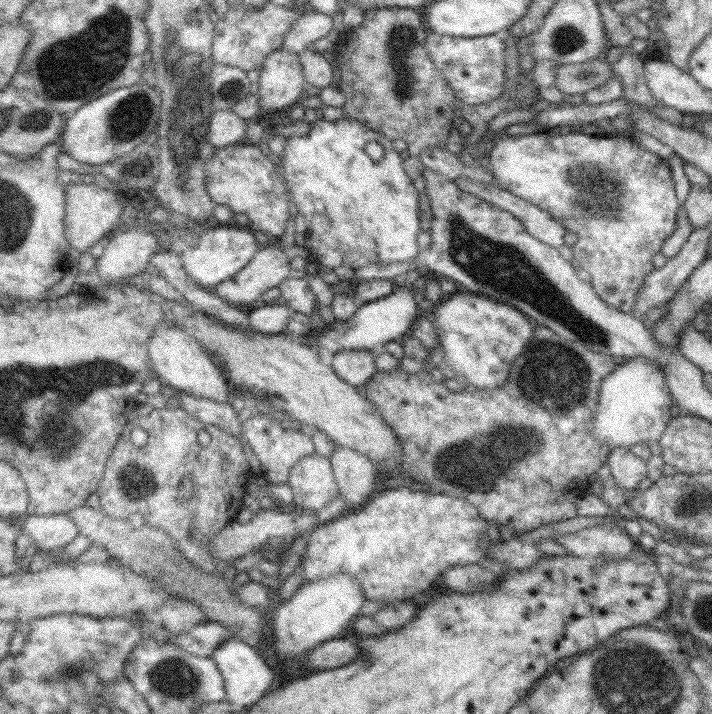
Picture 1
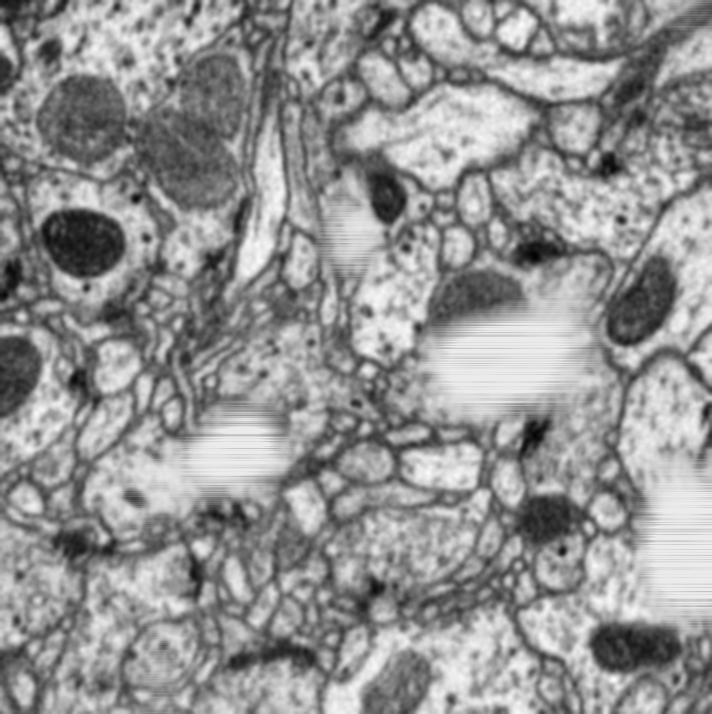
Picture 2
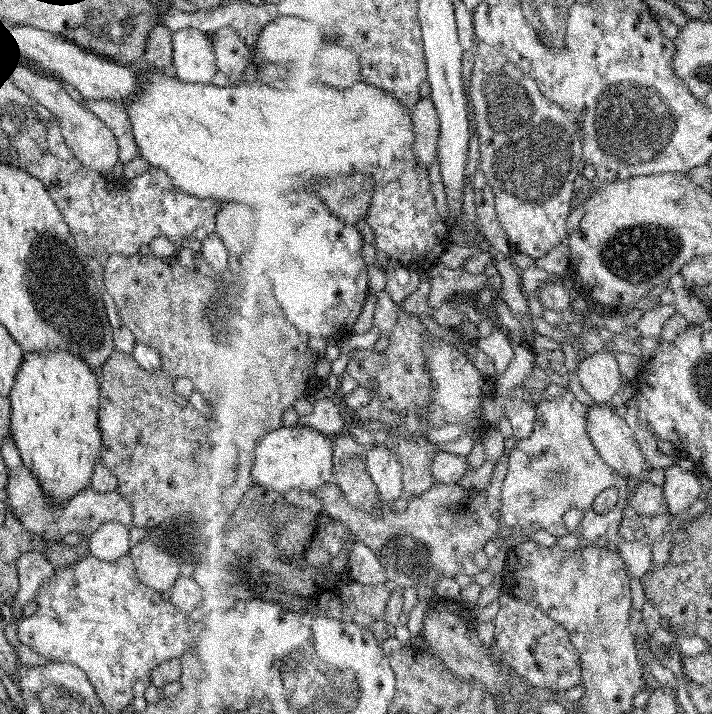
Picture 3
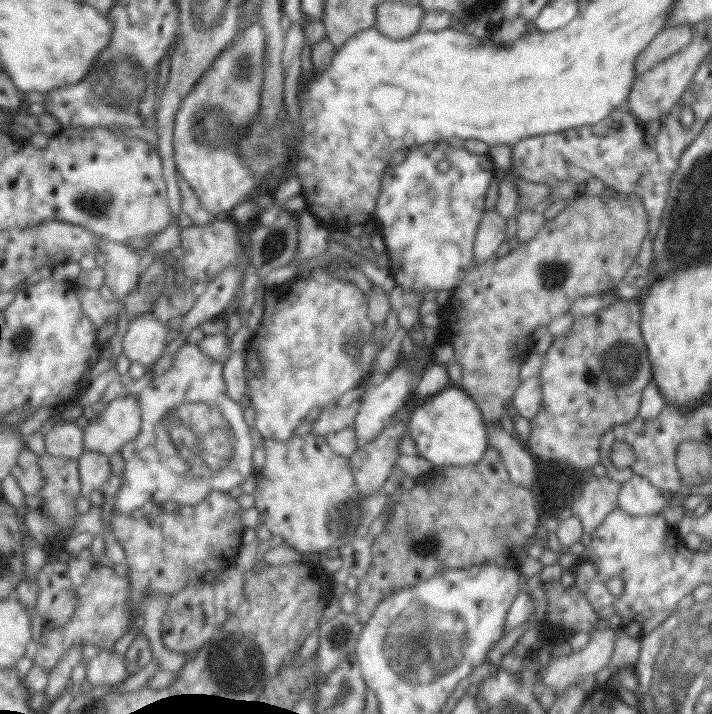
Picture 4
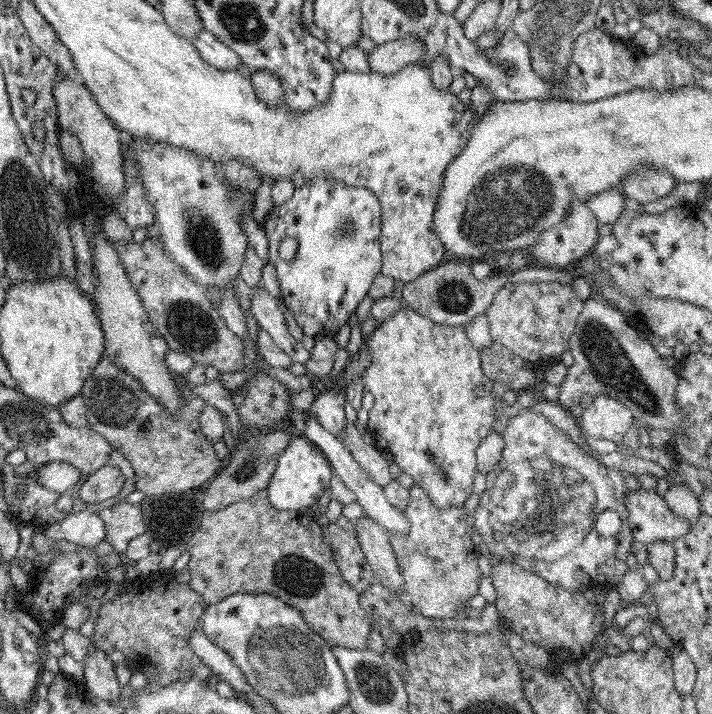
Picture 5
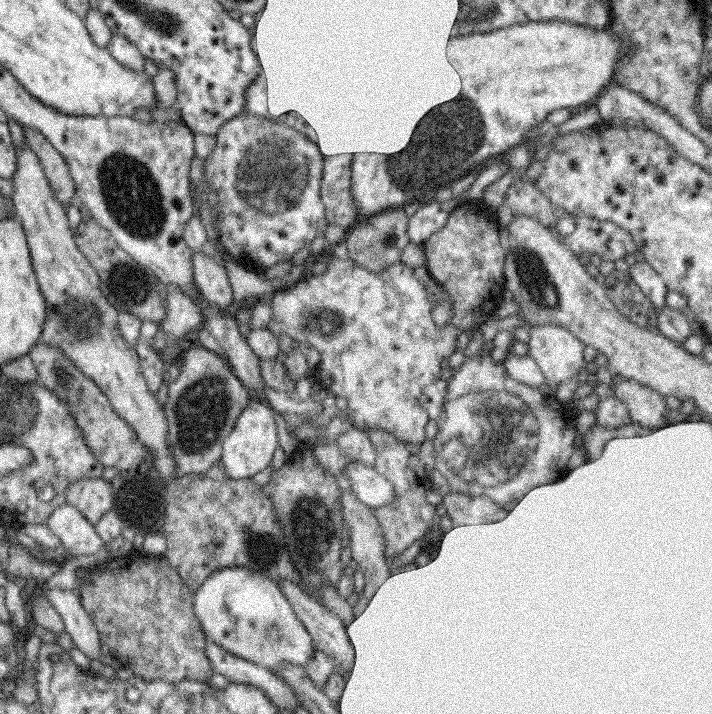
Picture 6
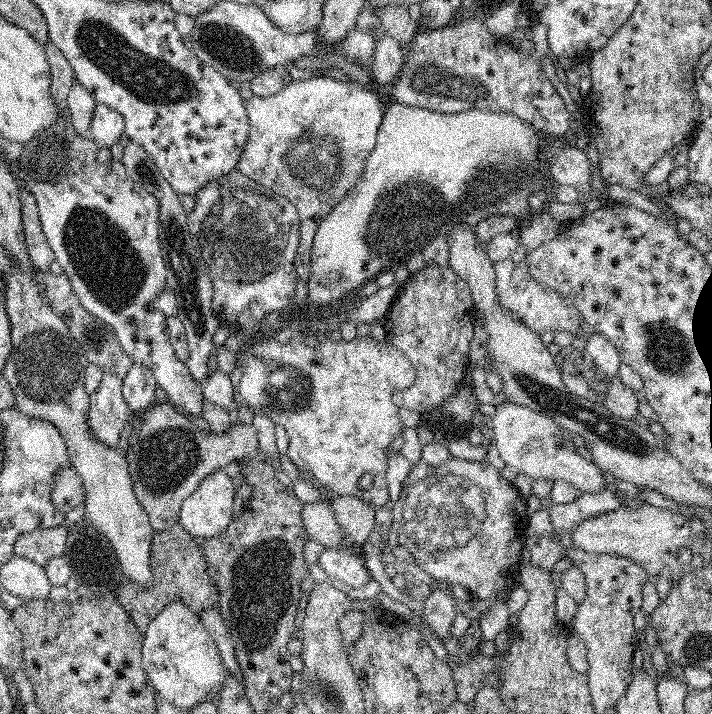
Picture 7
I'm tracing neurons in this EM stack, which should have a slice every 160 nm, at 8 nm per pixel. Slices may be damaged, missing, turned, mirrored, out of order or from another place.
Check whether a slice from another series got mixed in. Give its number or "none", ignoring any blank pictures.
1

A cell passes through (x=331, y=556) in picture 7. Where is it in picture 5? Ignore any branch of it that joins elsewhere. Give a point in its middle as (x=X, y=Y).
(x=371, y=496)

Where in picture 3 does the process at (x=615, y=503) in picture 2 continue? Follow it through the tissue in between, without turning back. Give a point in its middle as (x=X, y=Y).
(x=110, y=542)

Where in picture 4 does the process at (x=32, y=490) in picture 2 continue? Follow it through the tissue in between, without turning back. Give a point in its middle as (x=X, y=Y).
(x=66, y=441)

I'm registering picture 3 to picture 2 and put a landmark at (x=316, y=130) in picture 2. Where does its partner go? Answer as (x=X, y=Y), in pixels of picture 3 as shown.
(x=395, y=126)

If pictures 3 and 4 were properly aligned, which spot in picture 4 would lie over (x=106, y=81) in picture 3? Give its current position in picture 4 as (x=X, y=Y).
(x=645, y=22)

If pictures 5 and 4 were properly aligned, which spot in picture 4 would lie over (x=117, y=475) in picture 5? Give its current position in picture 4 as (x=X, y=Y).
(x=609, y=445)

